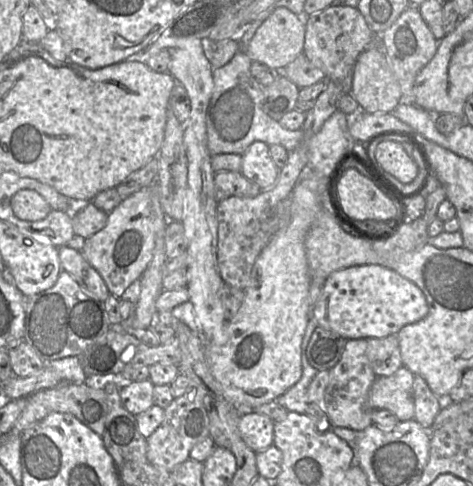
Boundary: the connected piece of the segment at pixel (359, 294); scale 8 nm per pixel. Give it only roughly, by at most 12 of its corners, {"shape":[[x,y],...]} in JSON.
{"shape":[[393,269],[331,273],[311,308],[349,339],[384,338],[429,311]]}

